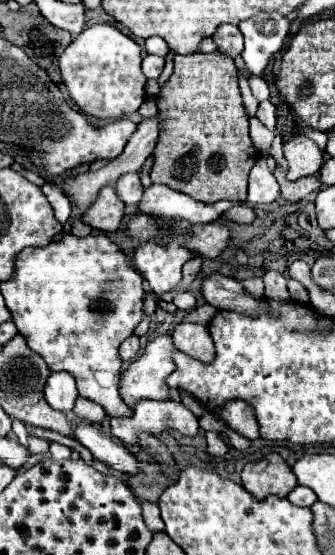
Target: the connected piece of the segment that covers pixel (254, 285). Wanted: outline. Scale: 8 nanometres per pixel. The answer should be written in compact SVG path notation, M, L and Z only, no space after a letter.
M251 277L242 280L244 288L254 297L261 297L264 295L264 282L261 277Z

